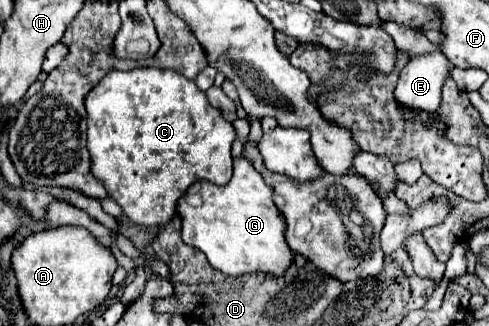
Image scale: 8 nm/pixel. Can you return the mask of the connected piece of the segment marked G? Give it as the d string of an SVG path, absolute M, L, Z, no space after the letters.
M235 158L233 160L233 178L225 186L215 186L207 180L199 180L191 184L191 188L177 200L177 214L181 216L183 222L183 242L201 250L209 264L223 274L229 276L241 276L249 272L269 272L273 276L281 276L287 266L293 260L291 248L285 242L285 218L283 214L275 208L271 200L273 190L263 182L261 174L253 168L253 164L247 158Z

